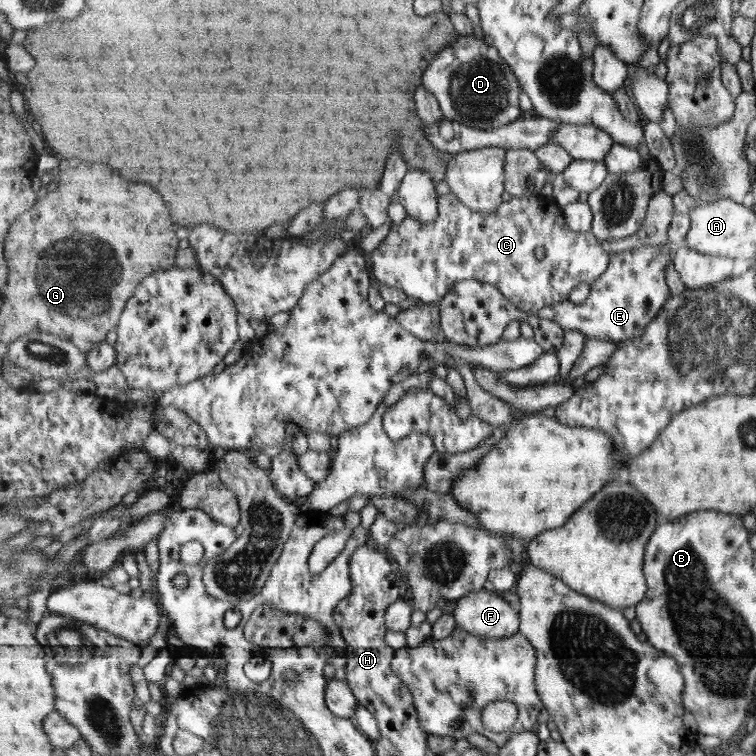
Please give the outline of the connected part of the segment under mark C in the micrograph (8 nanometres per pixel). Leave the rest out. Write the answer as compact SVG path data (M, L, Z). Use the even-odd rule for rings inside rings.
M452 193L439 196L437 221L426 224L415 217L405 217L400 224L391 226L383 242L368 257L375 280L380 285L397 287L416 302L439 304L457 283L475 279L494 284L518 309L525 312L528 320L537 318L538 312L546 306L567 301L579 284L585 282L592 286L606 273L610 258L611 253L604 249L602 240L591 232L571 231L564 207L552 196L512 197L493 213L479 213L460 202ZM539 246L546 249L541 260L535 256L535 248Z

